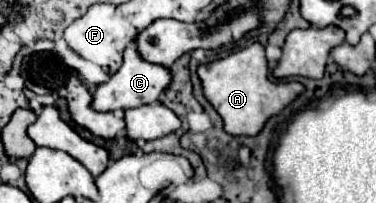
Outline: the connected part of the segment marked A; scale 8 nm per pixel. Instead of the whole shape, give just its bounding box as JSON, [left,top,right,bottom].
[198,44,304,136]

